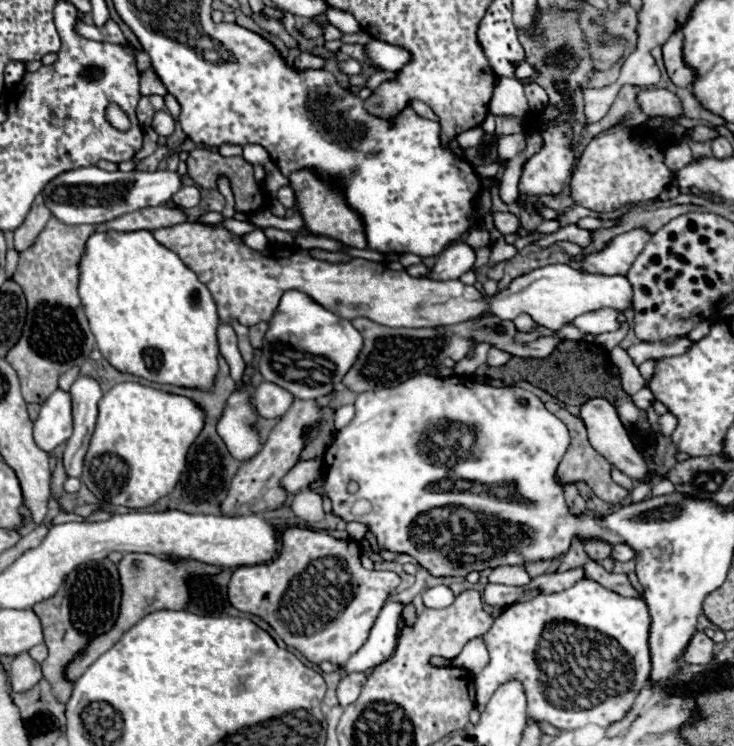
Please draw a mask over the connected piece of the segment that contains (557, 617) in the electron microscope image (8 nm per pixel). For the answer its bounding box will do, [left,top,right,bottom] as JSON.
[474,578,650,730]

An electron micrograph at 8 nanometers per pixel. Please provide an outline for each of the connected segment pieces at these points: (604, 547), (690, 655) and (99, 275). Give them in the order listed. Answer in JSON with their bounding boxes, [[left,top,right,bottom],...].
[[584,540,612,560],[684,632,714,664],[78,230,220,390]]

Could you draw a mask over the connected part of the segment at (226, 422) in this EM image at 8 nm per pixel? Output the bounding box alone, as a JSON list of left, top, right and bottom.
[218,390,260,460]

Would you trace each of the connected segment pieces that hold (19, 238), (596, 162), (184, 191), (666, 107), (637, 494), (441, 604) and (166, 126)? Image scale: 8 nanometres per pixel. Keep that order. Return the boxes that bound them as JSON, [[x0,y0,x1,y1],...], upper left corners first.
[[14,194,50,252],[568,126,672,214],[172,186,200,208],[636,88,682,118],[630,481,652,502],[422,584,454,608],[152,110,174,136]]

